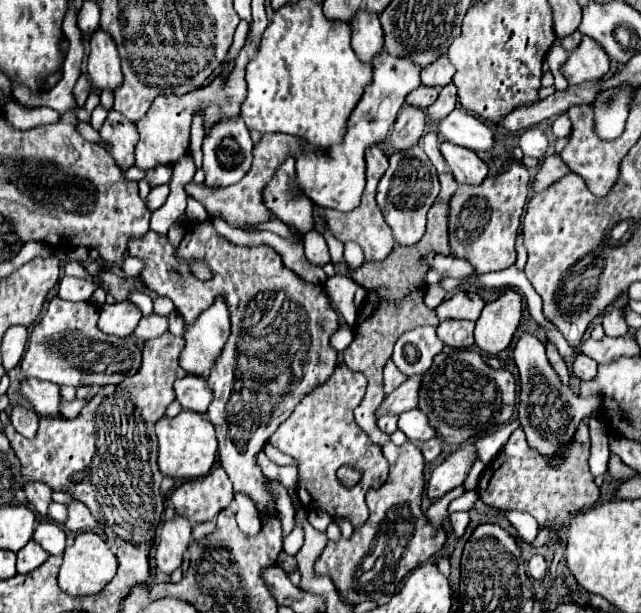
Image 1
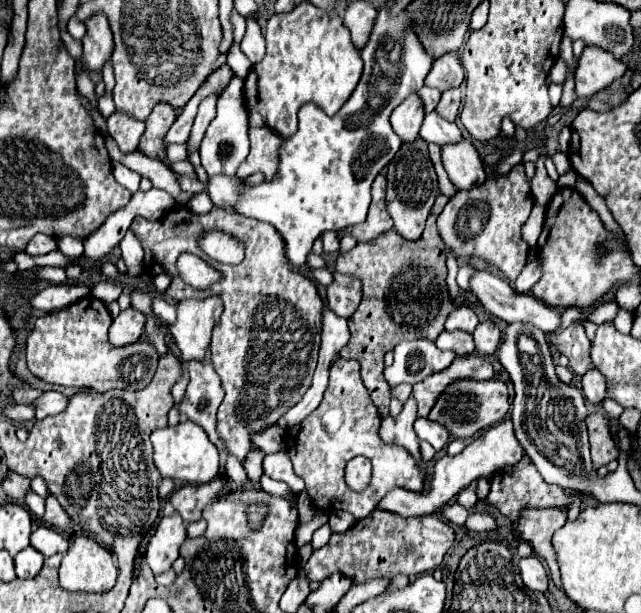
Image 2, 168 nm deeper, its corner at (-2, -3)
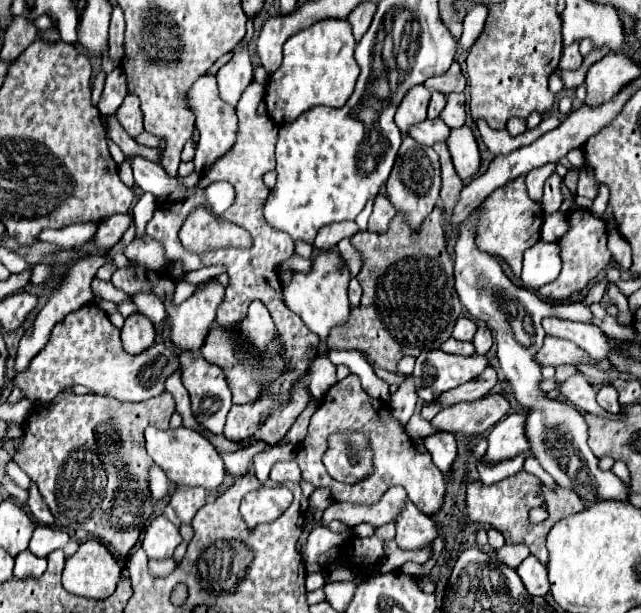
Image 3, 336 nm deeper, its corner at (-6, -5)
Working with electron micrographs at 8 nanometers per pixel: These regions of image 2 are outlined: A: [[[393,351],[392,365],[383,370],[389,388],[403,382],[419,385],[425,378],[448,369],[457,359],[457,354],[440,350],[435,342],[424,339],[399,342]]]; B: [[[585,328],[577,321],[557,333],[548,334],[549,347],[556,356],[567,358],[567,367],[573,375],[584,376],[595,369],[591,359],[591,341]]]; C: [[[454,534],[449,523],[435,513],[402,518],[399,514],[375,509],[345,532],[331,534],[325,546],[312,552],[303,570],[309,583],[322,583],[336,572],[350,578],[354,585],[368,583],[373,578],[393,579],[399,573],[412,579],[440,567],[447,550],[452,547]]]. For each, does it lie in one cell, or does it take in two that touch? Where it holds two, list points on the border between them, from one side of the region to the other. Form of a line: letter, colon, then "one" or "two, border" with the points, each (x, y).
A: one
B: one
C: one

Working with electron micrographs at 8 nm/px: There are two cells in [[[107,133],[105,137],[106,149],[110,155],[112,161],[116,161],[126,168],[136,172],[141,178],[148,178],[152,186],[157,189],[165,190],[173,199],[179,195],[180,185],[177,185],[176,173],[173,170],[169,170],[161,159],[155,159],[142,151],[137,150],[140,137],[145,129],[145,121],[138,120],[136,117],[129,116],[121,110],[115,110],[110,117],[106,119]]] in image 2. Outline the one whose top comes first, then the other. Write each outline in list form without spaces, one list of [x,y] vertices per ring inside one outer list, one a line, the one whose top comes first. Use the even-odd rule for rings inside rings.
[[[116,109],[106,122],[108,136],[115,140],[122,152],[128,154],[137,150],[145,129],[145,121]]]
[[[109,136],[105,137],[105,143],[112,161],[126,166],[140,175],[141,178],[148,178],[154,188],[165,190],[173,199],[179,195],[180,185],[177,185],[176,173],[169,170],[164,162],[161,162],[161,159],[146,156],[139,150],[126,154]]]

